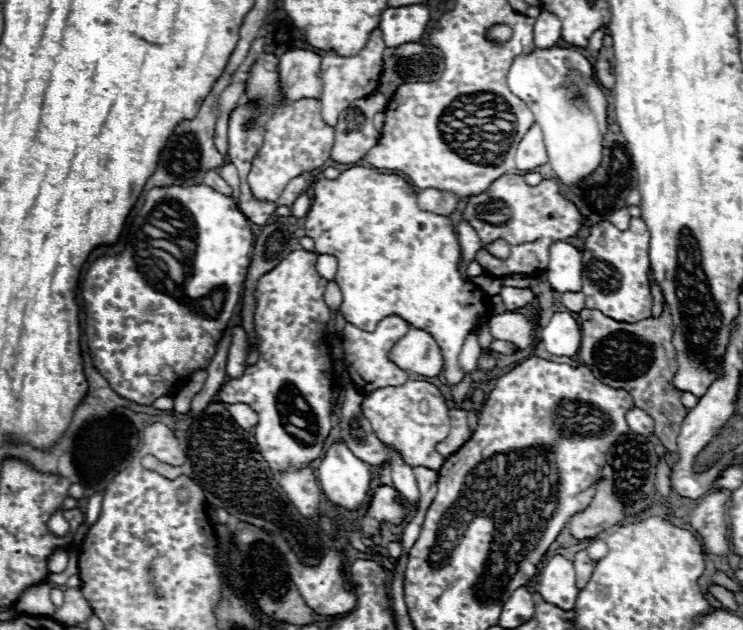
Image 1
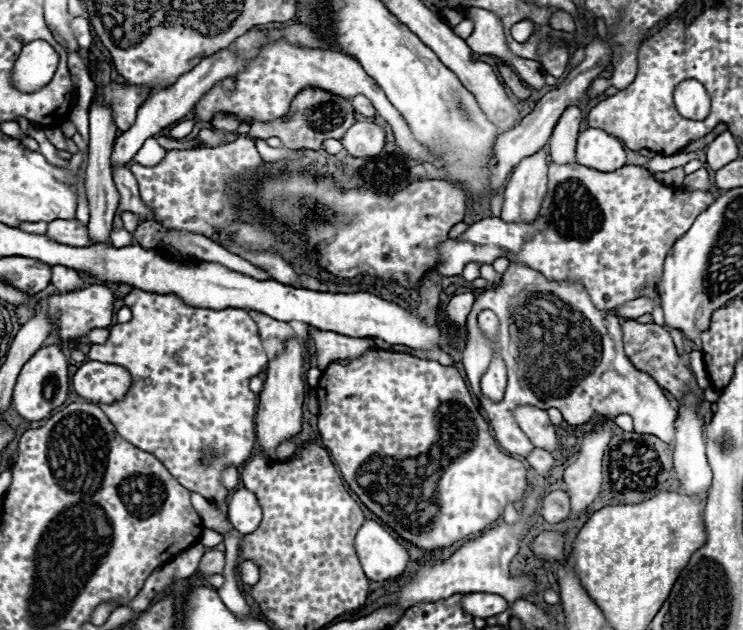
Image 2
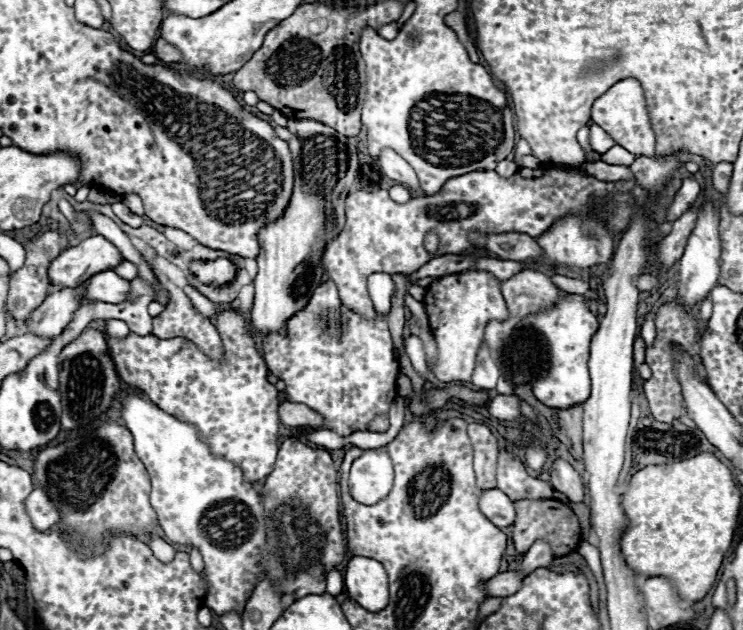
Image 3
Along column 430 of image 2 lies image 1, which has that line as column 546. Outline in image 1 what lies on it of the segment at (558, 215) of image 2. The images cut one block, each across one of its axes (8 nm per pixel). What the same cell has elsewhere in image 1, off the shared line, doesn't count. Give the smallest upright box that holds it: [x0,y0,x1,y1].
[548,242,582,292]

